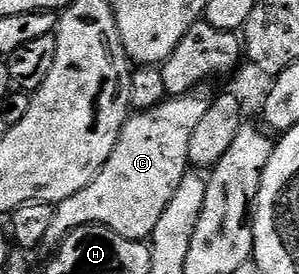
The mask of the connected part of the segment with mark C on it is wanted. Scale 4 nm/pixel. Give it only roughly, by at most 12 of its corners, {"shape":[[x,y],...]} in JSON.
{"shape":[[198,89],[130,114],[43,247],[100,225],[148,240],[190,170]]}

